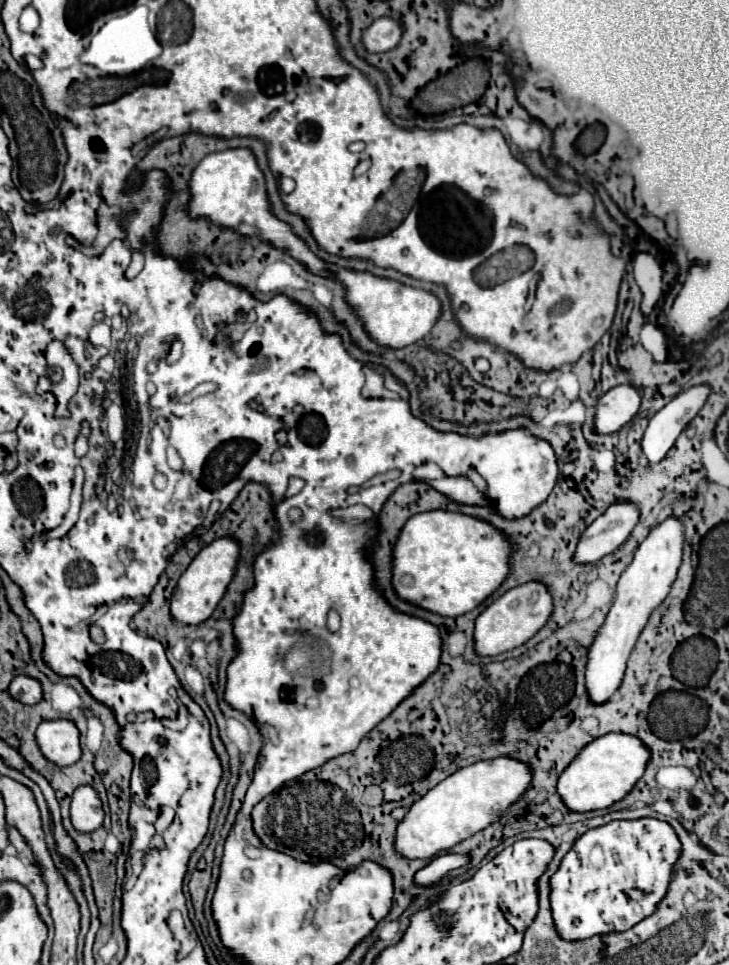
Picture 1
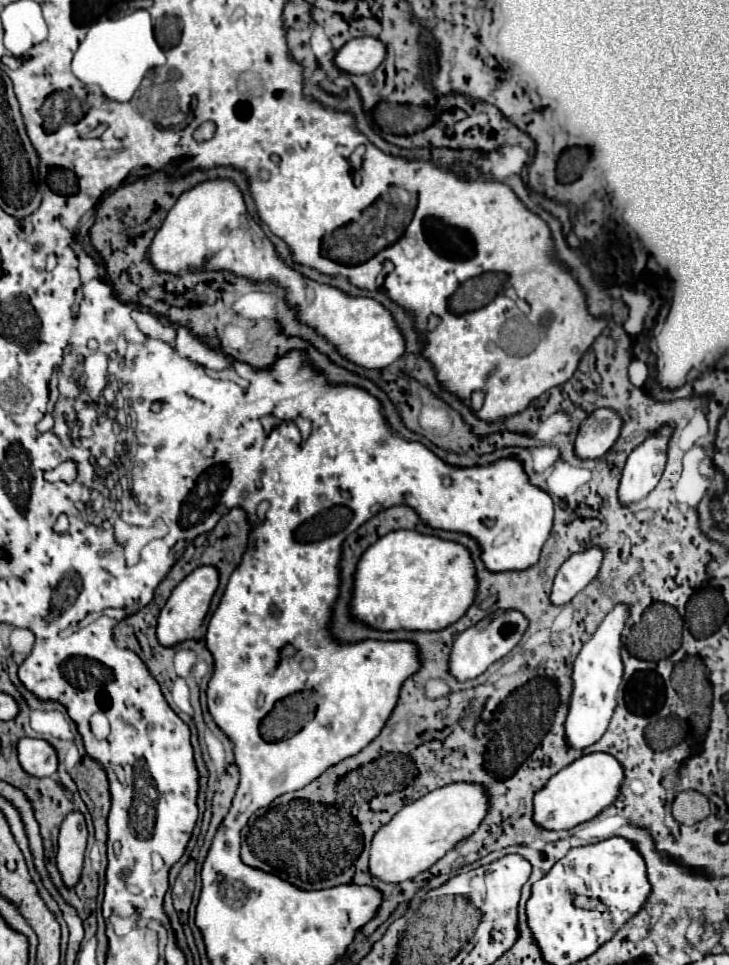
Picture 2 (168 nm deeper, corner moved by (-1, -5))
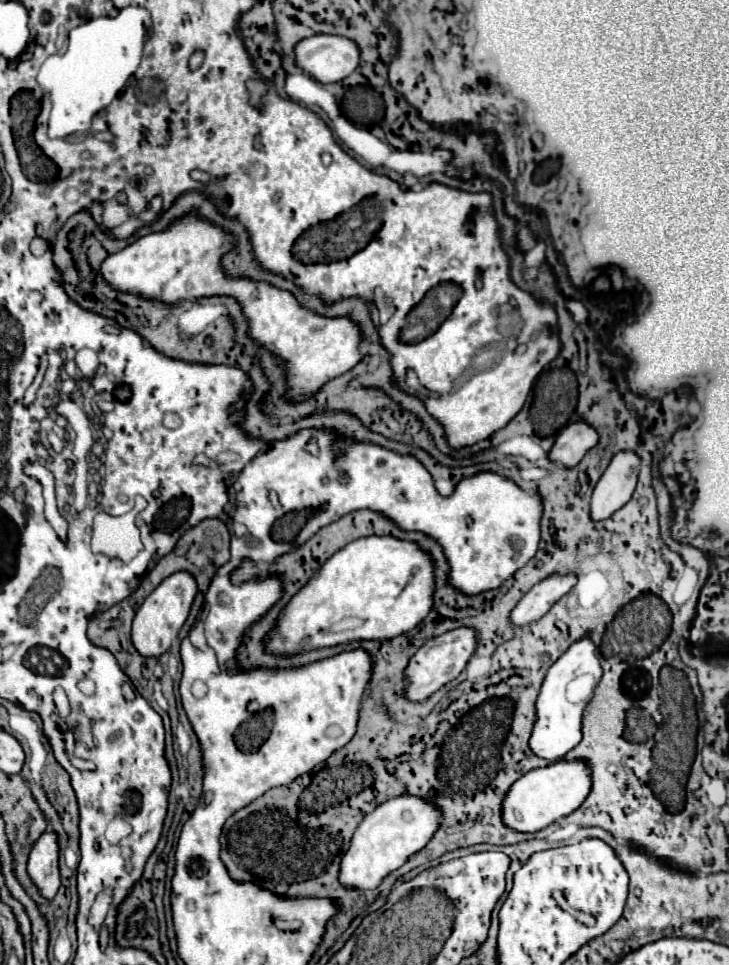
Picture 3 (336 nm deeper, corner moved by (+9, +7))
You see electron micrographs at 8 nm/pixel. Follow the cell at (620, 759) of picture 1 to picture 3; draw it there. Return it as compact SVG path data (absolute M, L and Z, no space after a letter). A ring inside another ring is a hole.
M558 760L546 768L530 770L518 778L504 796L504 824L516 832L538 832L574 812L586 800L590 788L590 772L580 760Z

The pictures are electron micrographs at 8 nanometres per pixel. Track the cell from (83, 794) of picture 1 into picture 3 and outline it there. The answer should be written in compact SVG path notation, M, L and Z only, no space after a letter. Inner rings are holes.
M46 832L40 836L36 846L28 856L26 872L30 880L36 884L42 898L52 900L60 888L60 872L58 872L58 842L54 832Z

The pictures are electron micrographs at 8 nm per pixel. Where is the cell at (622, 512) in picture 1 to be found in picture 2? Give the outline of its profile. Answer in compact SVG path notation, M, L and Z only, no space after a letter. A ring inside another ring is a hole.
M588 546L582 552L572 554L556 572L554 588L552 588L552 602L566 604L570 602L580 590L584 590L598 574L602 566L604 550L600 546Z

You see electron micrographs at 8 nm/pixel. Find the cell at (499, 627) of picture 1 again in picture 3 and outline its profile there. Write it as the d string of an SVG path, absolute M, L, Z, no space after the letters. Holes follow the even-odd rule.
M456 628L450 630L442 636L430 638L408 662L404 676L406 676L406 686L402 690L402 696L410 702L422 702L428 700L430 694L434 694L436 690L440 690L444 684L452 682L466 666L466 662L472 658L476 650L476 632L472 628Z

